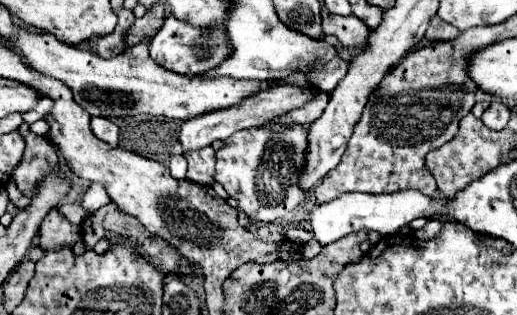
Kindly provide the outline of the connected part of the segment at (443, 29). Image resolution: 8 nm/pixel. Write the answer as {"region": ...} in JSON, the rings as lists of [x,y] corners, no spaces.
{"region":[[[438,16],[432,18],[432,22],[428,24],[428,30],[426,30],[426,38],[430,42],[436,42],[436,40],[448,40],[448,38],[454,38],[456,34],[460,34],[456,28],[448,26],[448,22],[442,22]]]}

